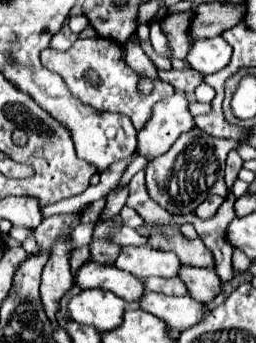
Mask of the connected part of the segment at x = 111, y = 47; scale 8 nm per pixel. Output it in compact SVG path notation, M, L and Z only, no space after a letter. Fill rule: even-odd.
M77 39L75 45L65 53L55 51L55 49L41 51L43 67L57 73L57 75L61 75L73 97L77 97L79 101L91 105L93 109L97 109L101 113L105 113L105 111L123 113L133 121L133 127L137 131L141 131L143 125L151 117L153 105L157 101L161 101L163 97L173 95L175 89L173 89L171 83L157 79L155 89L149 95L143 95L139 91L141 75L135 69L131 69L125 63L123 57L125 57L123 45L119 45L119 43L111 41L111 39Z

